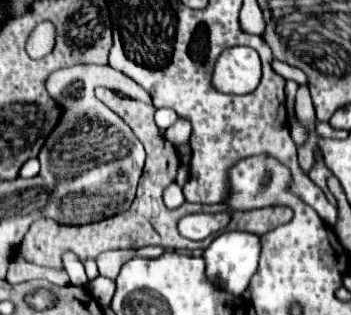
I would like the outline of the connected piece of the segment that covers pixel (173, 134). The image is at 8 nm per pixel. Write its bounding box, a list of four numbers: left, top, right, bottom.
[165,117,191,145]

